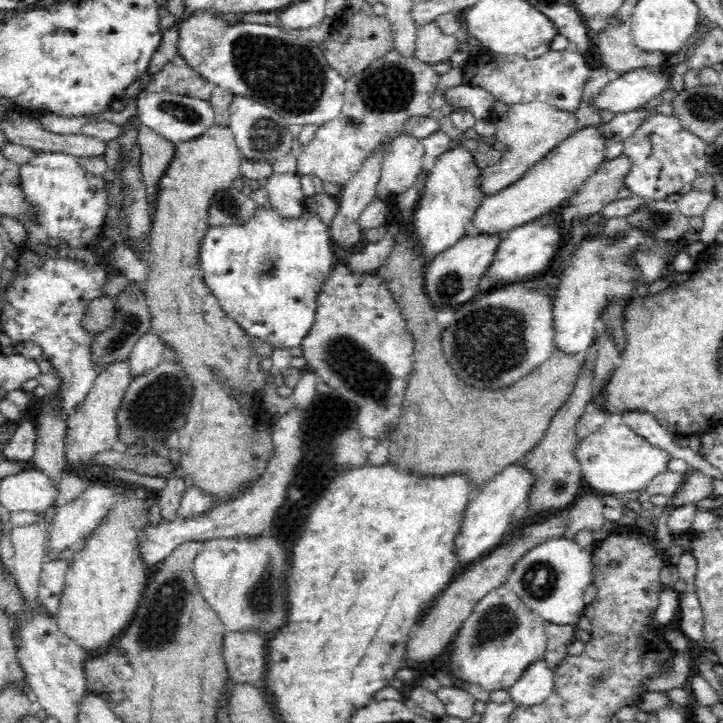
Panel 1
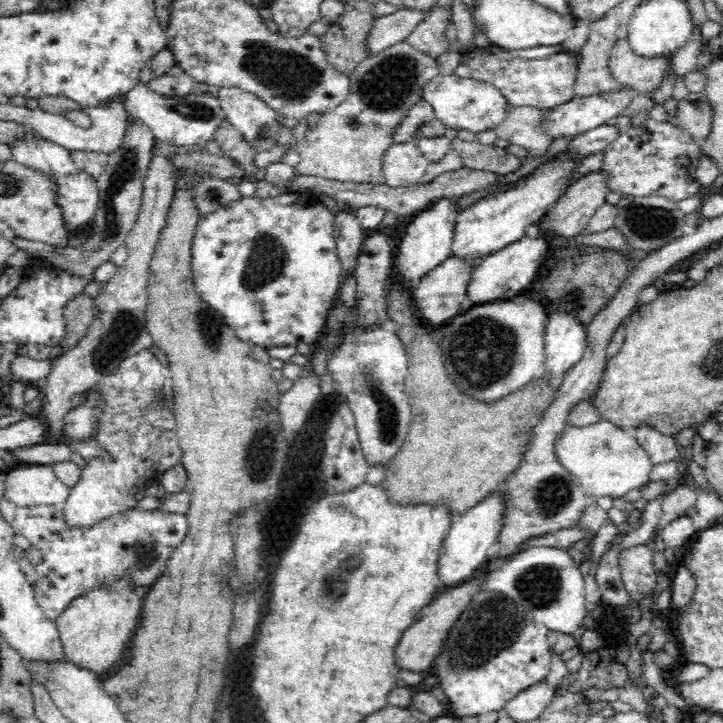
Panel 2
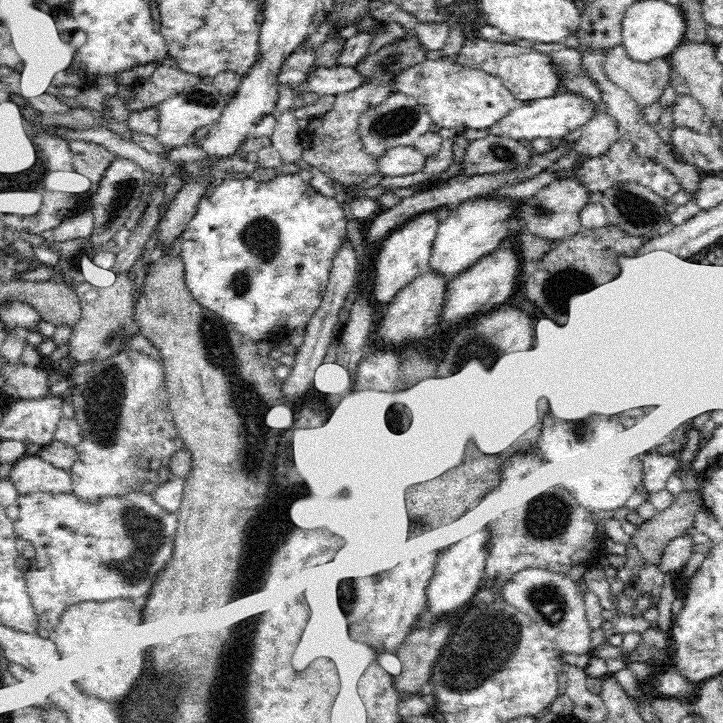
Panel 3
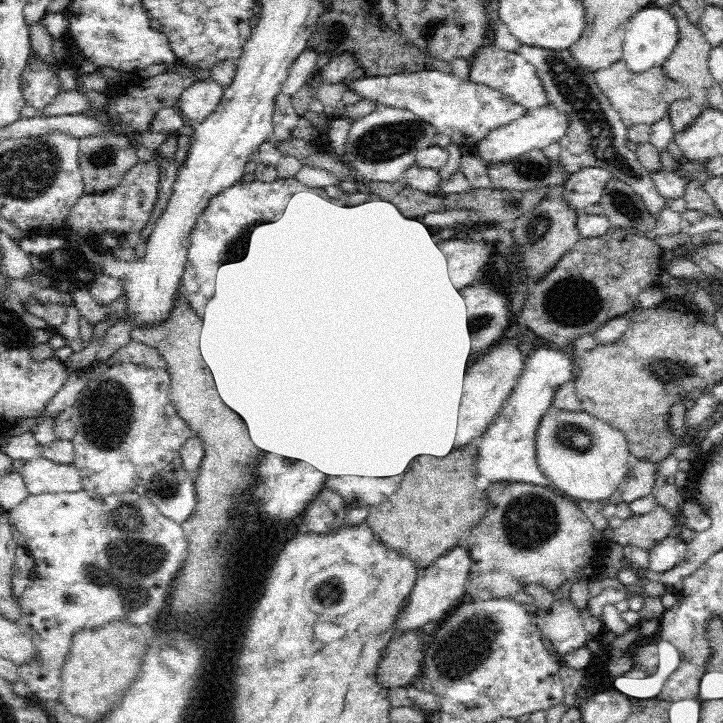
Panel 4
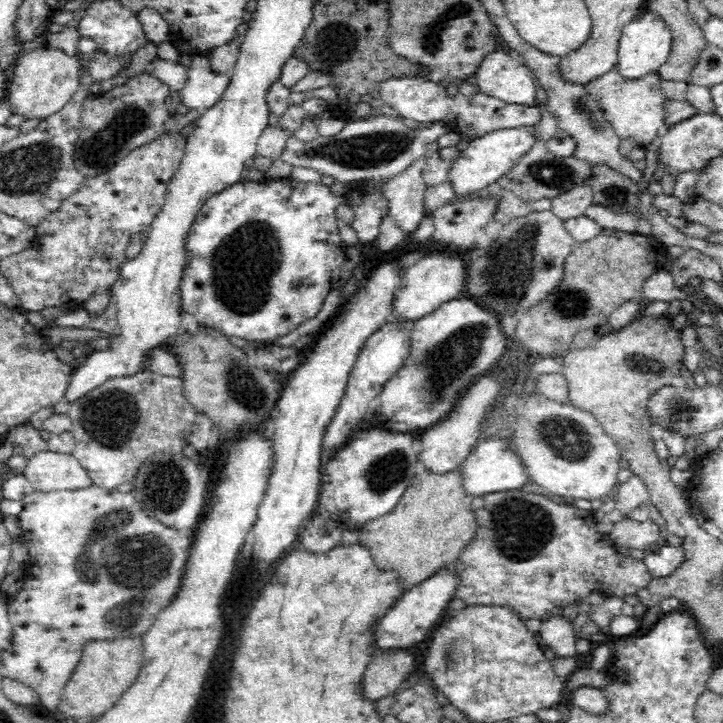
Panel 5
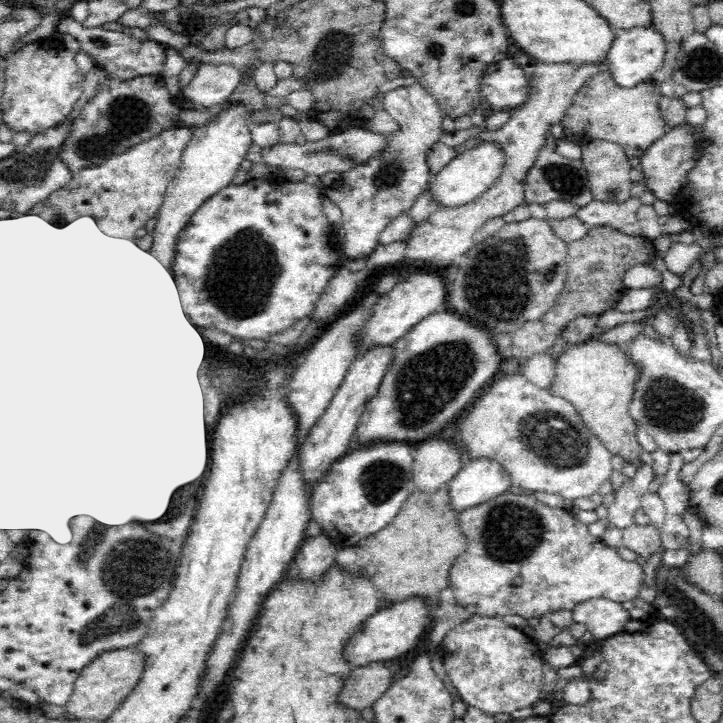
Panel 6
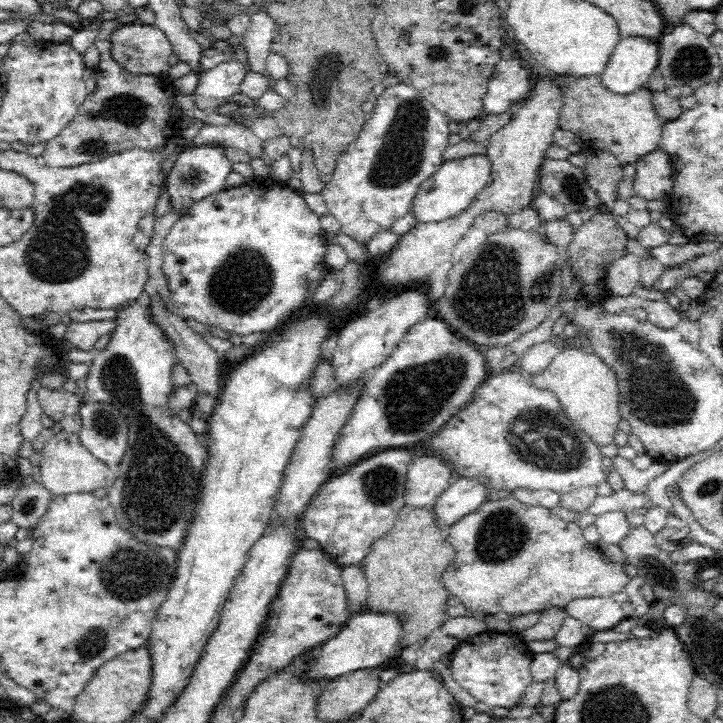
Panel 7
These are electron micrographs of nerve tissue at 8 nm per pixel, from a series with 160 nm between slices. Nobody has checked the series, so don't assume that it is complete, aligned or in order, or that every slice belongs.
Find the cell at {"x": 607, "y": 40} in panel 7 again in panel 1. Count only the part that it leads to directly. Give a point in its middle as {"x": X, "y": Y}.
{"x": 503, "y": 25}

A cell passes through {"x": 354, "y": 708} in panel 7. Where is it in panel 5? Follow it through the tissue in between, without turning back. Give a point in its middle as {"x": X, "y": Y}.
{"x": 386, "y": 673}

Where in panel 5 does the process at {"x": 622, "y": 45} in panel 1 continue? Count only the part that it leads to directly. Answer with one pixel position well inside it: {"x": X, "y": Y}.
{"x": 634, "y": 110}

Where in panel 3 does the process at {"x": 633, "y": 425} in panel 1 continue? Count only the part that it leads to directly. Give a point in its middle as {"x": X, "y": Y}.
{"x": 657, "y": 469}

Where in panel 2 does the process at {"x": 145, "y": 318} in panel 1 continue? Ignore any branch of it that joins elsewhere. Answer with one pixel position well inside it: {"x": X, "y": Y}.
{"x": 119, "y": 330}

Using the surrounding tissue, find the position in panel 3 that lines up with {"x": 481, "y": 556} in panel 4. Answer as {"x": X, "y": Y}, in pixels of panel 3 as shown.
{"x": 485, "y": 565}

